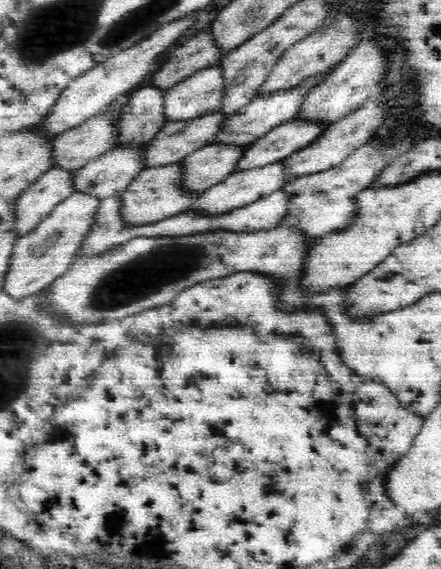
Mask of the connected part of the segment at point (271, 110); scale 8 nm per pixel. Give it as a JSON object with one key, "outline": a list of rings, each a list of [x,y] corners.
{"outline":[[[334,67],[327,68],[324,72],[311,76],[308,80],[298,84],[297,87],[266,93],[265,95],[257,95],[248,105],[243,108],[242,112],[228,116],[227,120],[222,124],[220,132],[216,136],[216,140],[212,142],[214,145],[238,145],[238,147],[247,147],[257,138],[264,136],[273,128],[280,126],[282,123],[294,119],[302,102],[306,100],[306,96],[310,94],[312,88],[316,88],[318,84],[322,84],[322,80],[326,80],[326,76],[334,70]]]}

